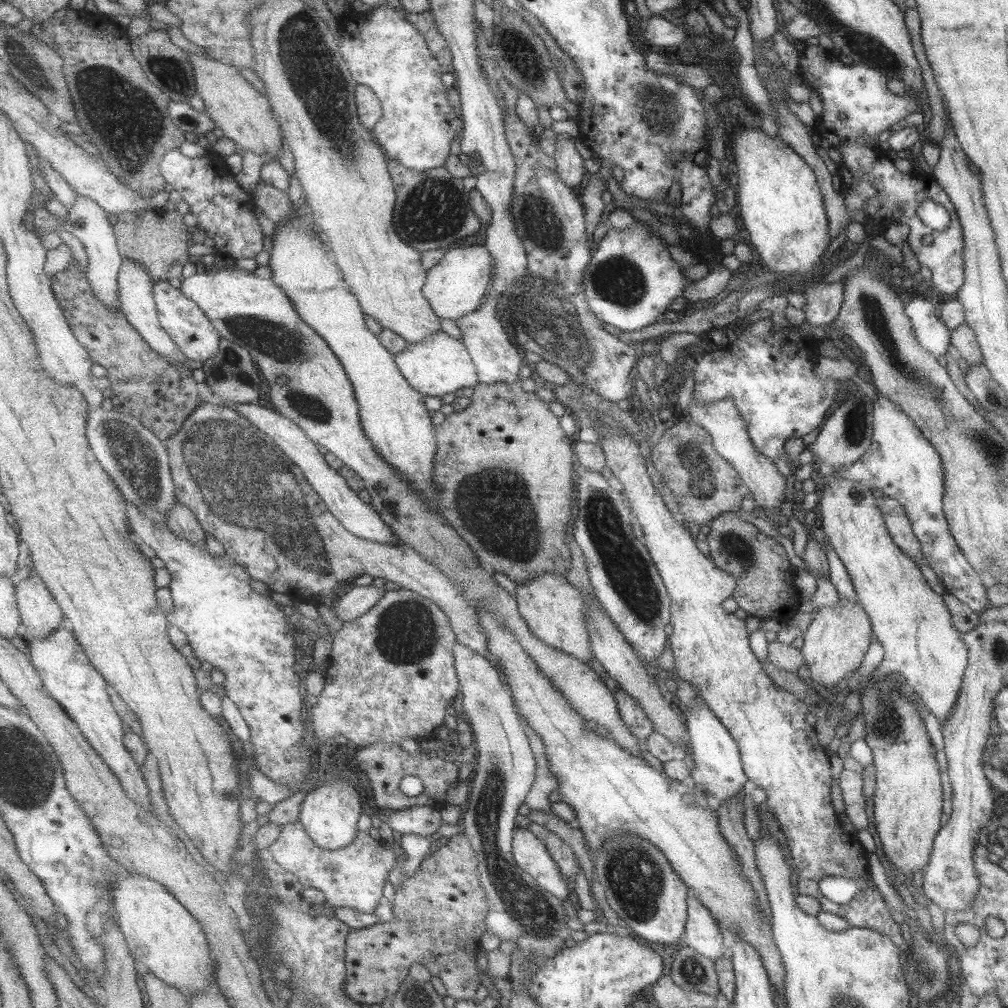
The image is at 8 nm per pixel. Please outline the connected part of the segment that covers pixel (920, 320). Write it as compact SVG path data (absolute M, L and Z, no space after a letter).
M918 295L904 305L904 311L905 316L911 321L916 341L936 359L938 356L944 355L947 345L950 342L950 329L945 324L943 325L941 319L937 319L933 304Z

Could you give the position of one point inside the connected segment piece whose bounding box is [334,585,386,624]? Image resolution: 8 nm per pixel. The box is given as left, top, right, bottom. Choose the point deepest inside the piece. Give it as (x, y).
(359, 600)

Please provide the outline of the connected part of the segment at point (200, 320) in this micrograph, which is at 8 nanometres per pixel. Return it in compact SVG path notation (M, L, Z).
M165 279L158 280L154 286L154 297L159 312L159 322L163 330L175 340L179 348L187 354L190 360L199 360L204 363L213 358L220 349L222 333L211 322L206 312L194 300L187 298L181 288L171 286Z

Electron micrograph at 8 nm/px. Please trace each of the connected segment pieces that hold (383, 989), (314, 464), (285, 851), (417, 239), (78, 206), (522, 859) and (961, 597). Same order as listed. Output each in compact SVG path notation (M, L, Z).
M464 832L451 836L446 845L439 847L434 853L425 857L425 860L423 860L419 870L417 870L415 874L412 874L409 878L404 876L401 878L401 884L395 888L392 903L394 914L392 921L380 920L377 924L373 924L373 926L368 926L367 928L352 929L347 942L346 955L346 966L348 968L346 991L351 998L359 1004L364 1004L366 1007L373 1004L380 1005L381 1002L385 1002L385 999L392 1000L397 995L401 994L402 984L409 978L411 968L415 965L425 965L425 967L431 971L431 975L438 977L442 981L449 997L452 997L456 1001L475 1000L477 988L481 985L481 978L479 978L480 942L481 938L483 938L483 934L488 930L487 917L491 910L491 905L488 901L488 892L482 887L482 882L480 881L479 861L479 853L473 848L473 843Z
M237 403L233 404L243 416L247 417L253 424L258 425L263 432L266 432L283 451L294 461L294 464L302 470L307 481L313 486L314 490L322 497L325 505L330 509L334 516L342 522L345 528L349 529L355 536L364 540L371 540L379 543L394 543L391 526L387 525L380 516L377 509L372 504L365 504L359 494L355 493L347 479L343 477L337 469L331 468L327 463L326 456L321 454L319 444L311 440L307 433L294 420L283 416L275 408L265 408L257 403Z
M296 820L282 828L281 836L268 848L267 853L287 871L296 874L303 886L318 888L325 893L333 907L356 908L363 912L375 912L383 898L383 888L389 878L389 870L397 864L397 851L381 840L377 841L368 831L359 831L357 838L339 850L321 848Z
M390 159L390 173L398 192L398 203L394 210L395 228L399 236L413 248L422 253L447 250L459 240L481 230L481 220L475 215L469 190L465 187L467 181L452 175L446 166L419 172Z
M78 194L77 202L68 214L69 222L65 224L64 229L72 232L80 238L85 245L89 255L89 268L86 271L86 277L94 288L95 294L101 297L102 303L109 308L118 308L122 310L119 292L119 273L123 267L124 257L118 245L118 236L116 235L114 225L115 218L111 216L98 202L80 196Z
M528 827L514 832L514 857L519 866L531 873L543 888L561 899L567 899L569 886L563 880L562 869L541 837Z
M877 394L872 400L872 437L863 456L849 465L846 473L840 475L840 470L834 471L841 480L859 482L877 495L894 499L911 523L912 534L920 544L923 558L941 578L944 593L953 596L976 613L989 608L985 597L986 586L951 537L942 511L944 476L939 453L919 432L912 420L886 395Z

